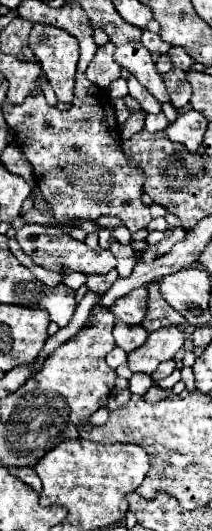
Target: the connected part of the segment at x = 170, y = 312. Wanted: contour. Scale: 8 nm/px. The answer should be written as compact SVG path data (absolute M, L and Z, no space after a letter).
M152 284L148 288L148 312L146 312L146 318L148 320L160 320L160 318L166 318L170 320L170 324L174 326L182 326L186 320L180 312L176 312L166 300L160 298L160 292L156 290L156 284Z

